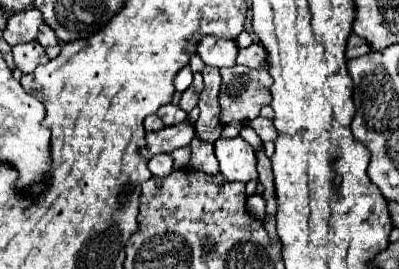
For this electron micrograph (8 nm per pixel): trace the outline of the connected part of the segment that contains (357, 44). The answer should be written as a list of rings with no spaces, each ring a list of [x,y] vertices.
[[[354,32],[348,36],[348,44],[346,44],[346,58],[356,58],[356,56],[362,56],[362,54],[368,54],[370,48],[366,46],[366,42],[362,42]]]

